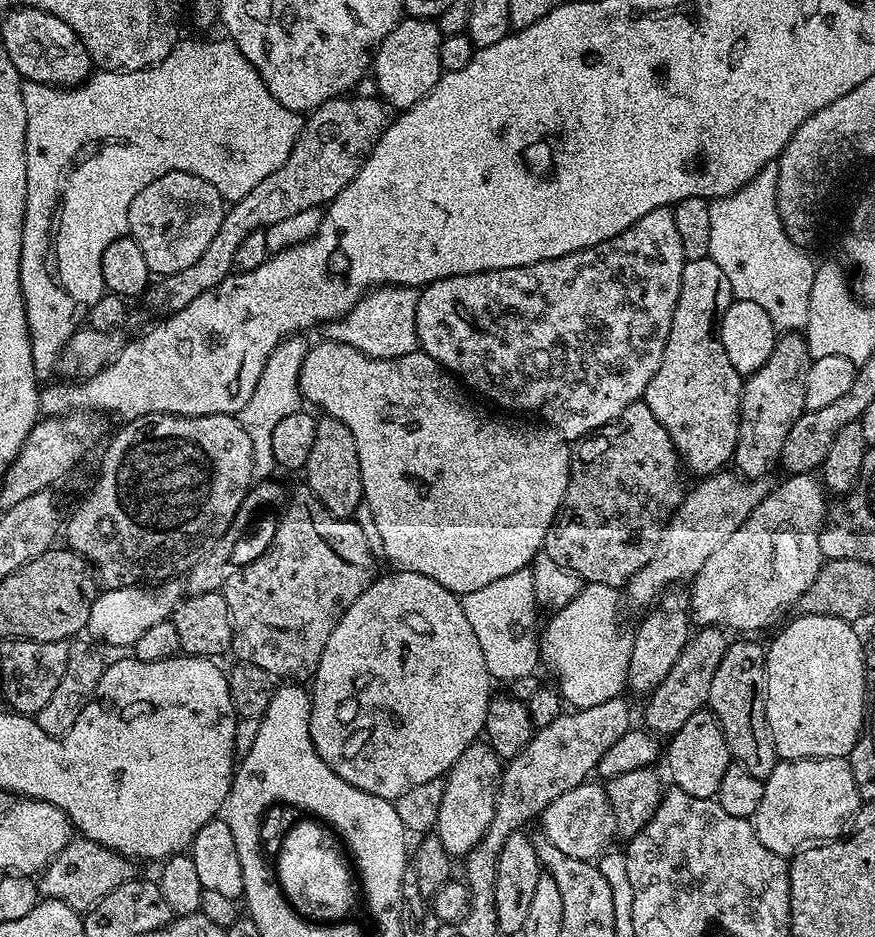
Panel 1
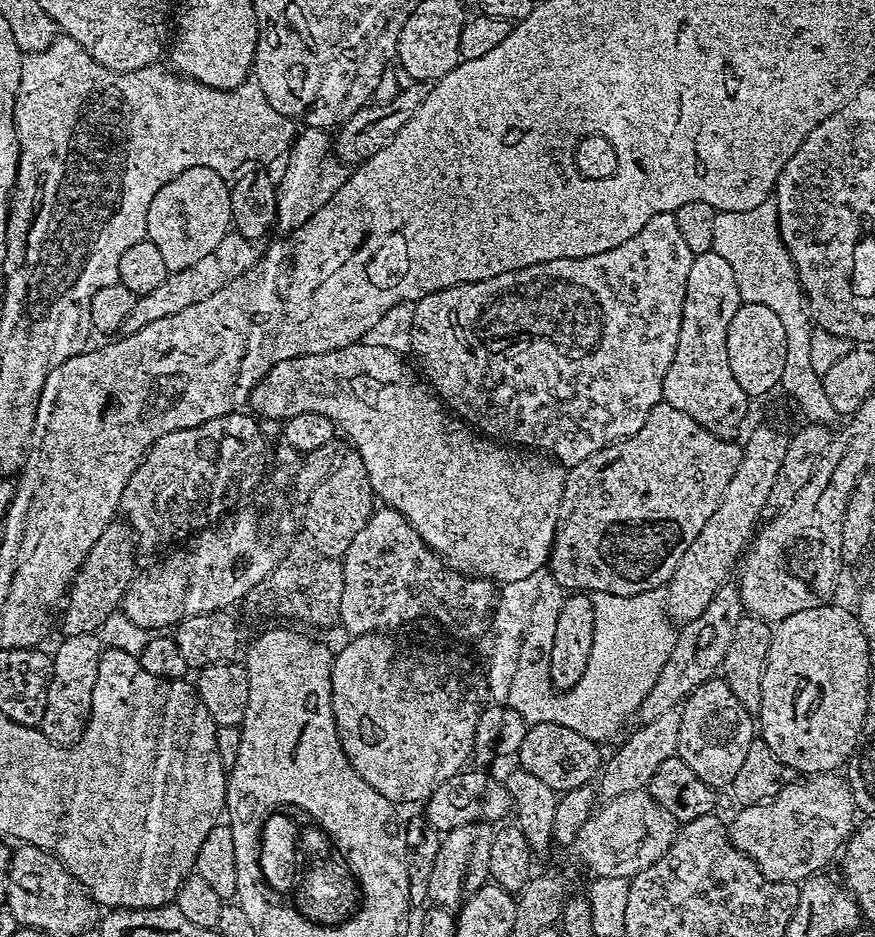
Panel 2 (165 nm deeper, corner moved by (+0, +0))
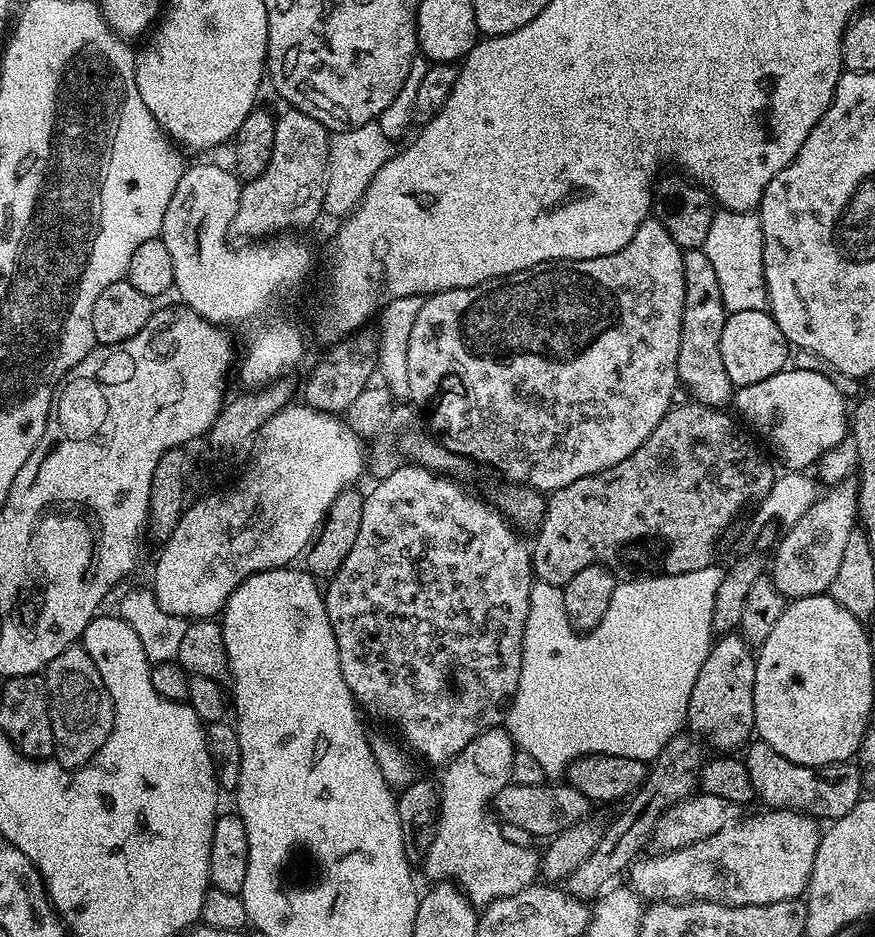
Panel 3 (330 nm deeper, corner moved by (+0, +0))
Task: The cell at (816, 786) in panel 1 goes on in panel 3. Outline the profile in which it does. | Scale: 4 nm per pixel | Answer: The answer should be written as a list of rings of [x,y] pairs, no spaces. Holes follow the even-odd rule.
[[[766,810],[764,812],[762,816],[752,816],[749,820],[744,818],[726,826],[726,830],[718,830],[718,834],[710,834],[710,838],[702,838],[702,842],[694,842],[690,846],[679,848],[674,852],[655,854],[656,856],[645,855],[643,858],[633,860],[626,872],[626,877],[628,876],[629,882],[632,883],[629,884],[631,891],[635,892],[644,902],[684,902],[691,898],[694,900],[715,900],[717,904],[729,904],[731,908],[734,906],[762,906],[803,897],[808,886],[808,879],[812,877],[814,858],[820,845],[821,825],[813,817],[795,810]]]

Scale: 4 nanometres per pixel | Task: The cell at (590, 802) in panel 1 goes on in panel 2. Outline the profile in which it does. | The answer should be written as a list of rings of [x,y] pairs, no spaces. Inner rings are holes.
[[[639,788],[613,800],[604,800],[585,819],[574,851],[584,859],[593,877],[626,878],[631,881],[646,866],[654,866],[666,854],[678,831],[678,822],[647,790]]]

